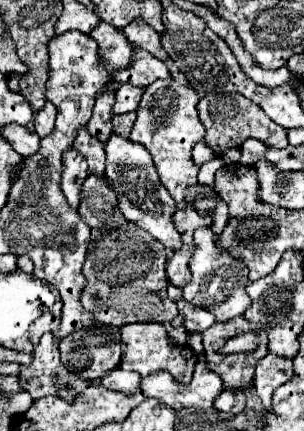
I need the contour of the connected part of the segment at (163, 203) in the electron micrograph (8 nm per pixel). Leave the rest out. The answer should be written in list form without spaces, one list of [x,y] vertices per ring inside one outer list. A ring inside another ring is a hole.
[[[116,134],[110,136],[110,140],[104,146],[108,164],[106,164],[106,178],[112,180],[116,194],[118,194],[118,206],[126,220],[140,224],[150,236],[160,240],[168,250],[178,250],[182,246],[182,236],[176,232],[176,226],[172,224],[172,214],[176,212],[176,204],[168,190],[160,184],[156,166],[152,164],[152,154],[132,140],[120,138]]]

